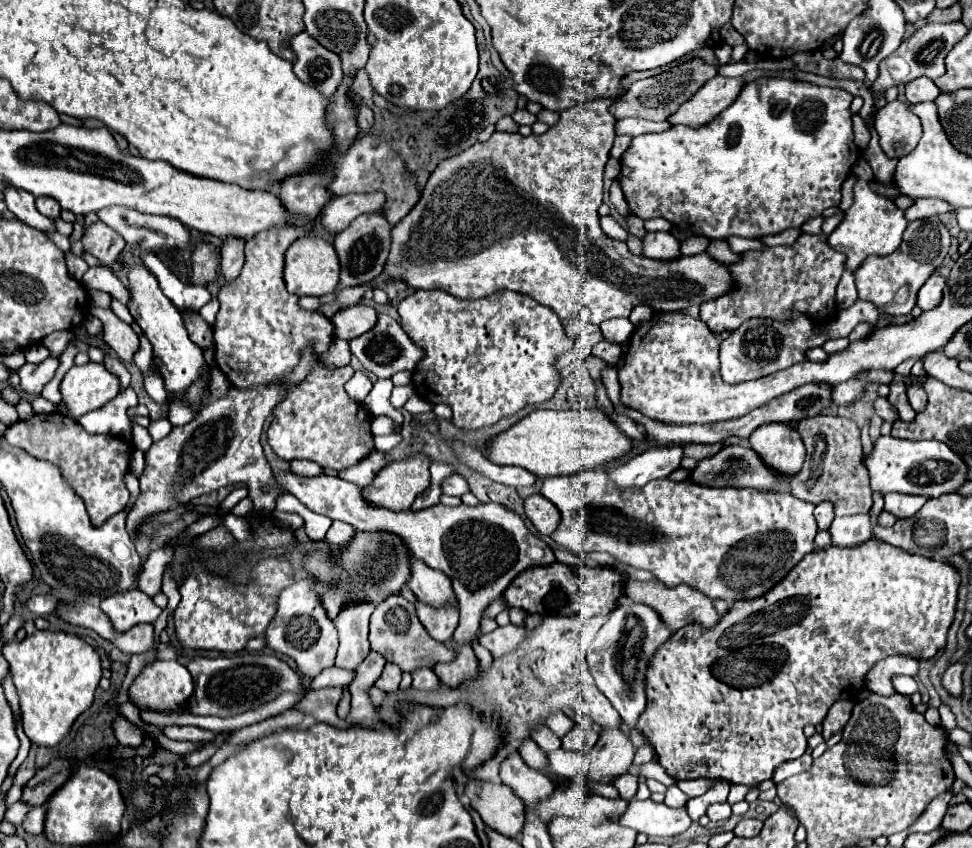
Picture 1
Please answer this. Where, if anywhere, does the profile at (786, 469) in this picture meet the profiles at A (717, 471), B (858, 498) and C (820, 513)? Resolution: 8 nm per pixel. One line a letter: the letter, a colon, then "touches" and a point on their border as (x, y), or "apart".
A: touches (765, 464)
B: touches (805, 450)
C: apart

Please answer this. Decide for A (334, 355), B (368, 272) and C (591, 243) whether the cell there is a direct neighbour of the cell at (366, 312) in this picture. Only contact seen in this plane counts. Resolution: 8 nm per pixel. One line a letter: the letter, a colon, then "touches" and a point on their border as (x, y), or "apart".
A: touches (342, 338)
B: apart
C: touches (345, 308)

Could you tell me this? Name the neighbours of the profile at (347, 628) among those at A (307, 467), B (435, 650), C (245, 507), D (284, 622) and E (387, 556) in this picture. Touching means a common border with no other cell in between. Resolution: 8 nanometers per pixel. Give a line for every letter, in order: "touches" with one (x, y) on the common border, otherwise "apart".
A: apart
B: touches (368, 629)
C: apart
D: touches (338, 642)
E: touches (354, 603)

